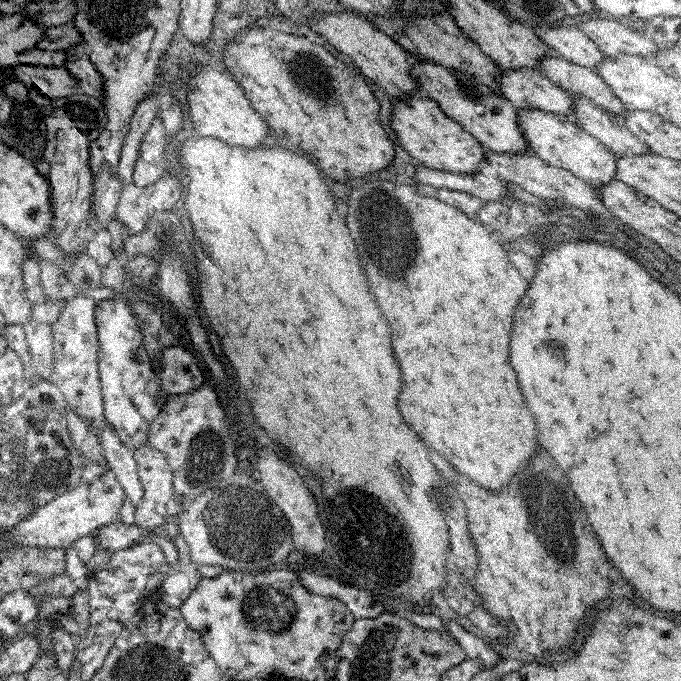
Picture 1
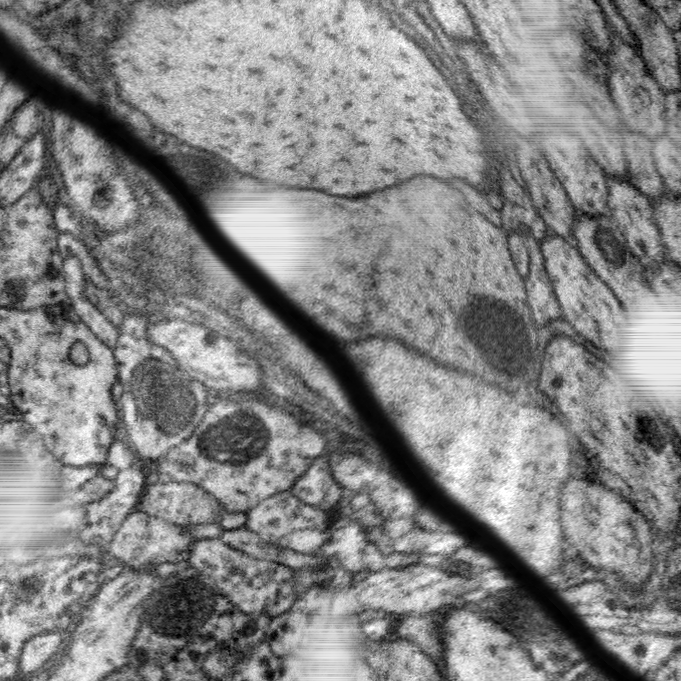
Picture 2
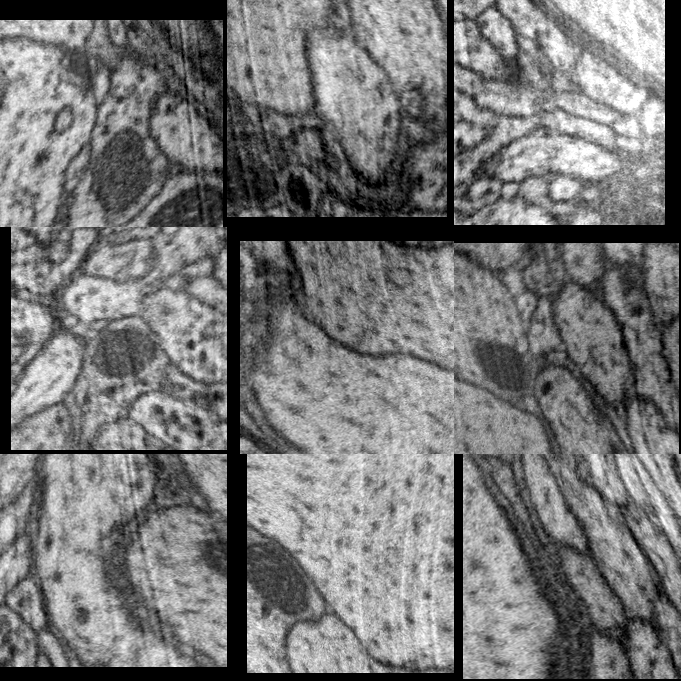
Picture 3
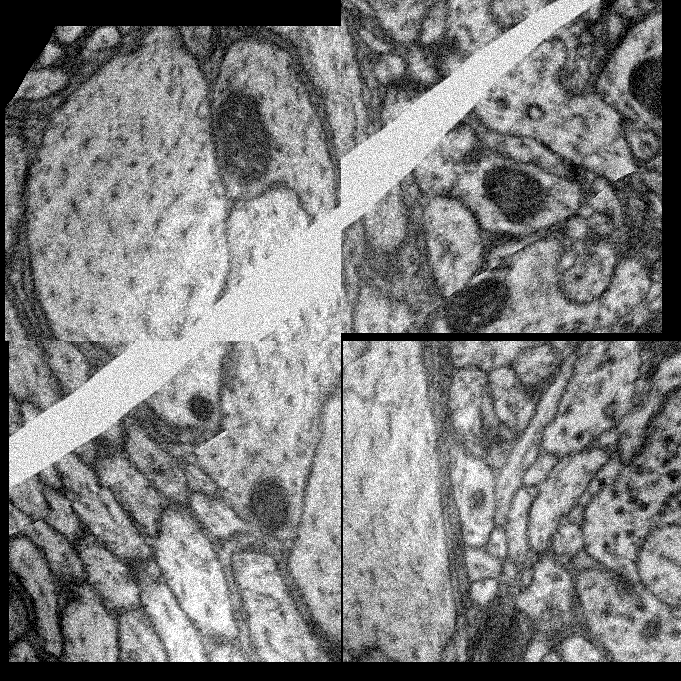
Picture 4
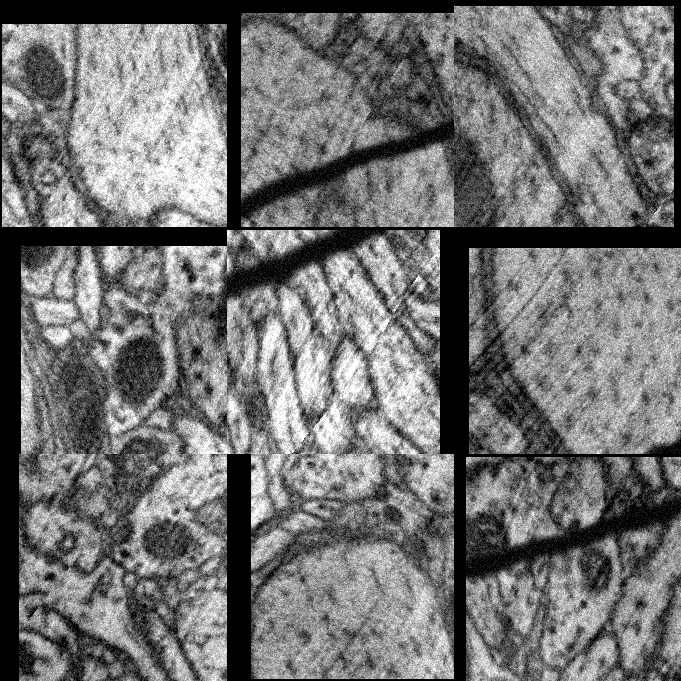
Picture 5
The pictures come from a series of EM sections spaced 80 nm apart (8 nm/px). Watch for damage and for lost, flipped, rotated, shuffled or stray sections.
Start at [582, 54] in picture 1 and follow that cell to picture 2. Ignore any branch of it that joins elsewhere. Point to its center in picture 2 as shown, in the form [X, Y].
[673, 166]

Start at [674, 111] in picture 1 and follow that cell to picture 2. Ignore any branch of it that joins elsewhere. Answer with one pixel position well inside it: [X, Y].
[640, 102]

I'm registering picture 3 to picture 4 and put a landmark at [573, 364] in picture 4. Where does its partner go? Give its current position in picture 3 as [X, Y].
[213, 295]

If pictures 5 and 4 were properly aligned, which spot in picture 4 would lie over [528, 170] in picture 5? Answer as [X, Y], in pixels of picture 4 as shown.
[303, 141]

